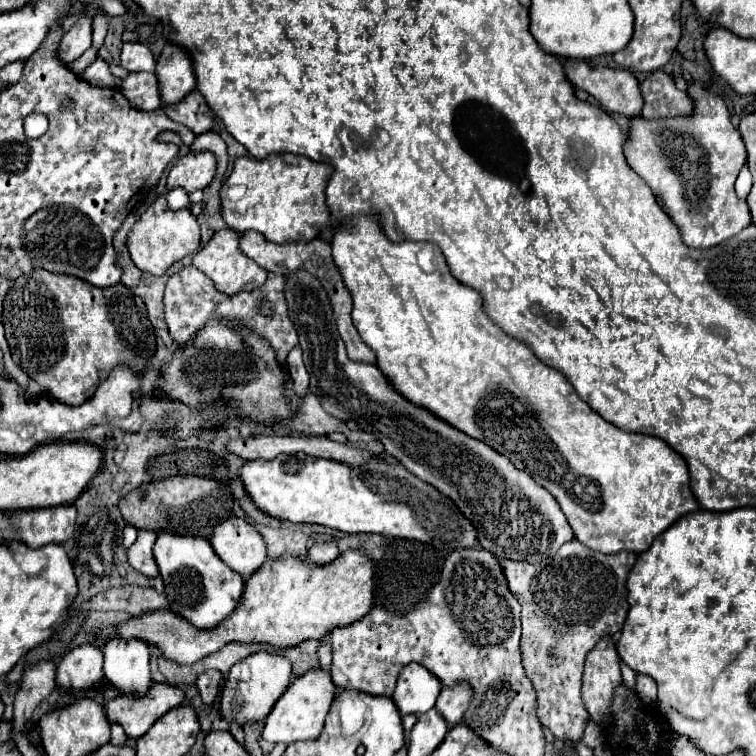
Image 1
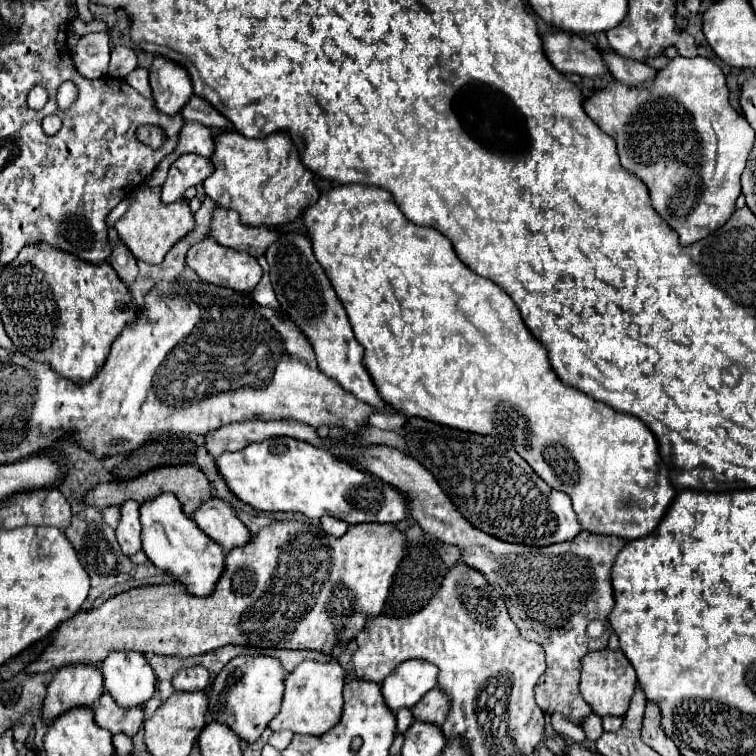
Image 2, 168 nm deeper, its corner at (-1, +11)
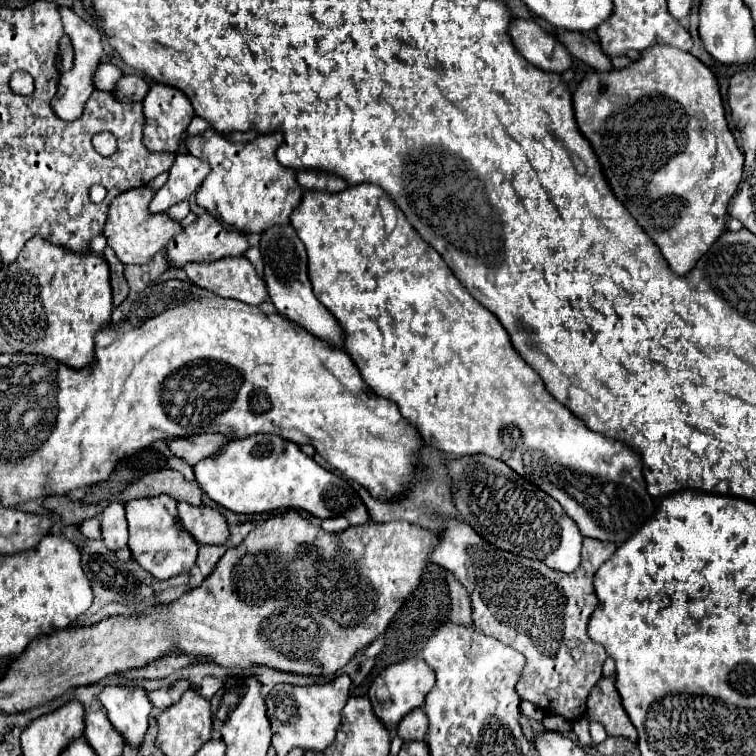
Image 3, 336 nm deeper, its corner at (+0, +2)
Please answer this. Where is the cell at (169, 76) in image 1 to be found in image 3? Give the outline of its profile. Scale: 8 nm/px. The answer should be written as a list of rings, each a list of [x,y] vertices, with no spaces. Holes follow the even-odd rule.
[[[151,83],[151,91],[147,93],[143,101],[143,115],[145,115],[145,127],[143,127],[143,145],[149,147],[153,153],[177,153],[179,145],[183,141],[183,135],[187,131],[187,125],[191,123],[195,111],[191,109],[191,103],[179,89],[167,87],[161,83]]]

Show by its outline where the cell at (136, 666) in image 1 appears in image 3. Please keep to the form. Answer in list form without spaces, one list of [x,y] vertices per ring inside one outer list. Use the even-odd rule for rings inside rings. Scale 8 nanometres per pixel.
[[[105,687],[101,705],[107,711],[111,725],[123,735],[131,749],[139,749],[149,727],[149,713],[153,709],[147,693],[139,687]]]

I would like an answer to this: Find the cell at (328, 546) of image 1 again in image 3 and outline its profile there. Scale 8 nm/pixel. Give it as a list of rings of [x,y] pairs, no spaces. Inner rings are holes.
[[[331,517],[331,519],[325,519],[325,521],[321,523],[321,527],[323,527],[325,531],[329,531],[329,533],[339,533],[339,531],[347,529],[349,525],[347,525],[347,519],[345,519],[345,517]]]

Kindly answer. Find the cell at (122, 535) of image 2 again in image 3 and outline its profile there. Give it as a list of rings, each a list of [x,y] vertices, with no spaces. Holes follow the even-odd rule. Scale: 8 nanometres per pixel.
[[[111,503],[107,505],[101,515],[101,539],[107,545],[107,549],[117,551],[121,547],[127,547],[129,531],[127,531],[127,521],[125,521],[125,509],[123,503]]]

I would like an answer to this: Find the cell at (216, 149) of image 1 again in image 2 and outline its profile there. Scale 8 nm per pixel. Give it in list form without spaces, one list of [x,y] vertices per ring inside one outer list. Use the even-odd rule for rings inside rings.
[[[186,122],[184,130],[180,132],[180,144],[176,148],[178,154],[196,152],[206,158],[214,154],[214,134],[210,128],[198,124],[198,122]]]

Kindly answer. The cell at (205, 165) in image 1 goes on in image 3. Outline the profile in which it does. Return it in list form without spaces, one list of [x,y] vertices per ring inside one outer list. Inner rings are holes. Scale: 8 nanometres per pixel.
[[[179,153],[169,171],[167,183],[155,193],[149,211],[165,213],[169,207],[189,199],[209,175],[209,169],[211,167],[205,161],[191,157],[189,153]]]

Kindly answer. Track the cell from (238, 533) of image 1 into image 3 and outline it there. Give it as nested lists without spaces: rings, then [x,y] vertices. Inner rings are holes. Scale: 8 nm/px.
[[[179,501],[177,517],[179,517],[179,523],[183,525],[183,529],[191,537],[195,537],[195,541],[201,545],[205,545],[205,543],[221,545],[229,537],[229,525],[217,509],[211,509],[205,505],[193,507],[189,503]]]

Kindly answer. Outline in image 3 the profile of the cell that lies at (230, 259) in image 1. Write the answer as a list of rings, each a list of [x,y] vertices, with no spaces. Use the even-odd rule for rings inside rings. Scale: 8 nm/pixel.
[[[225,257],[211,263],[185,265],[187,277],[219,297],[239,299],[243,303],[261,305],[269,299],[265,281],[245,257]]]

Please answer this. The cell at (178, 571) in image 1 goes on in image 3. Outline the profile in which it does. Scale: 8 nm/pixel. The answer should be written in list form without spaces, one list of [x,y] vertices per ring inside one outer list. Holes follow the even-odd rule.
[[[159,495],[127,501],[125,517],[129,525],[129,549],[133,553],[133,559],[151,575],[155,575],[157,579],[169,579],[195,567],[199,545],[193,537],[187,537],[187,531],[183,531],[183,527],[179,525],[177,503],[171,497]]]

